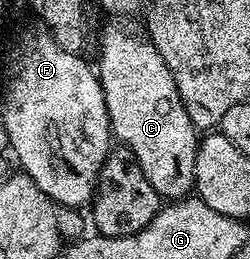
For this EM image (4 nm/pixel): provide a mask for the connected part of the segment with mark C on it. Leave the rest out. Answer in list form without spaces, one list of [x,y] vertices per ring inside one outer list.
[[[106,27],[98,39],[96,74],[104,93],[104,105],[108,109],[113,138],[135,154],[144,176],[163,200],[177,201],[189,196],[195,190],[194,174],[200,131],[188,117],[184,101],[180,101],[180,89],[176,89],[176,81],[172,81],[172,69],[164,65],[164,57],[160,57],[145,34],[133,35],[122,27]]]

